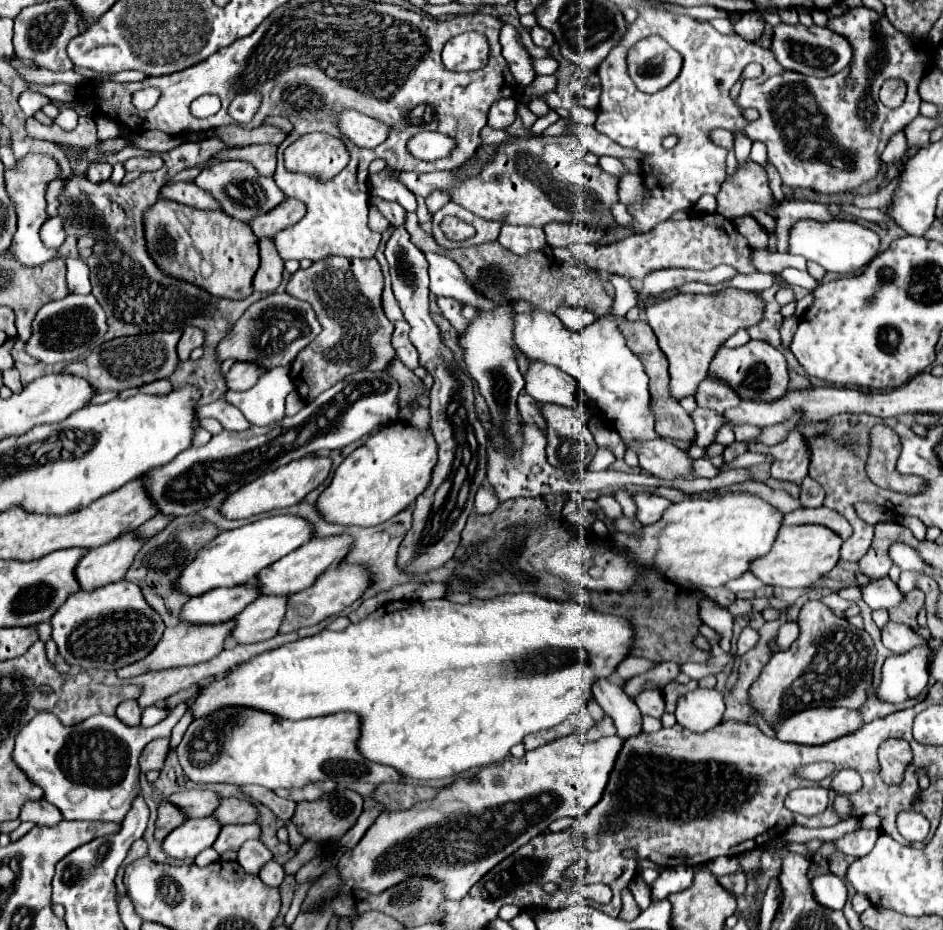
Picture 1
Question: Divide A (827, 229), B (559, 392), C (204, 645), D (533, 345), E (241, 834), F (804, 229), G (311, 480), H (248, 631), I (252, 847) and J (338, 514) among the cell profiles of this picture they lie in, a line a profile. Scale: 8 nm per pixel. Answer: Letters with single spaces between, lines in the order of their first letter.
A F
B
C
D
E
G
H
I
J

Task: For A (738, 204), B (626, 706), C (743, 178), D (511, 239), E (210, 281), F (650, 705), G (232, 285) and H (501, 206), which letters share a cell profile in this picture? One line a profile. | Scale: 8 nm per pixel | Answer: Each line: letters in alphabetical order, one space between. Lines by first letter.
A C
B
D
E G
F
H

